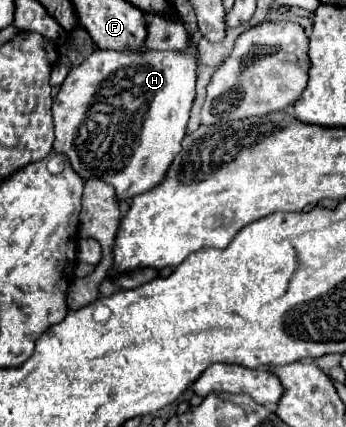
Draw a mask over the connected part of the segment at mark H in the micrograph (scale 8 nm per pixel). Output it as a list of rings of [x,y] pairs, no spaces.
[[[189,42],[189,48],[183,52],[145,52],[145,54],[133,54],[133,52],[105,52],[105,50],[95,50],[89,58],[85,58],[85,62],[77,68],[73,68],[69,72],[69,76],[65,78],[65,82],[61,84],[55,100],[53,100],[53,124],[55,124],[55,142],[53,142],[53,150],[61,152],[69,158],[73,170],[83,178],[83,180],[103,180],[107,184],[111,184],[115,188],[117,200],[129,200],[137,194],[149,192],[151,188],[163,184],[165,176],[167,176],[167,168],[171,166],[171,160],[179,154],[181,142],[187,134],[187,120],[189,120],[189,112],[195,100],[195,44]]]

